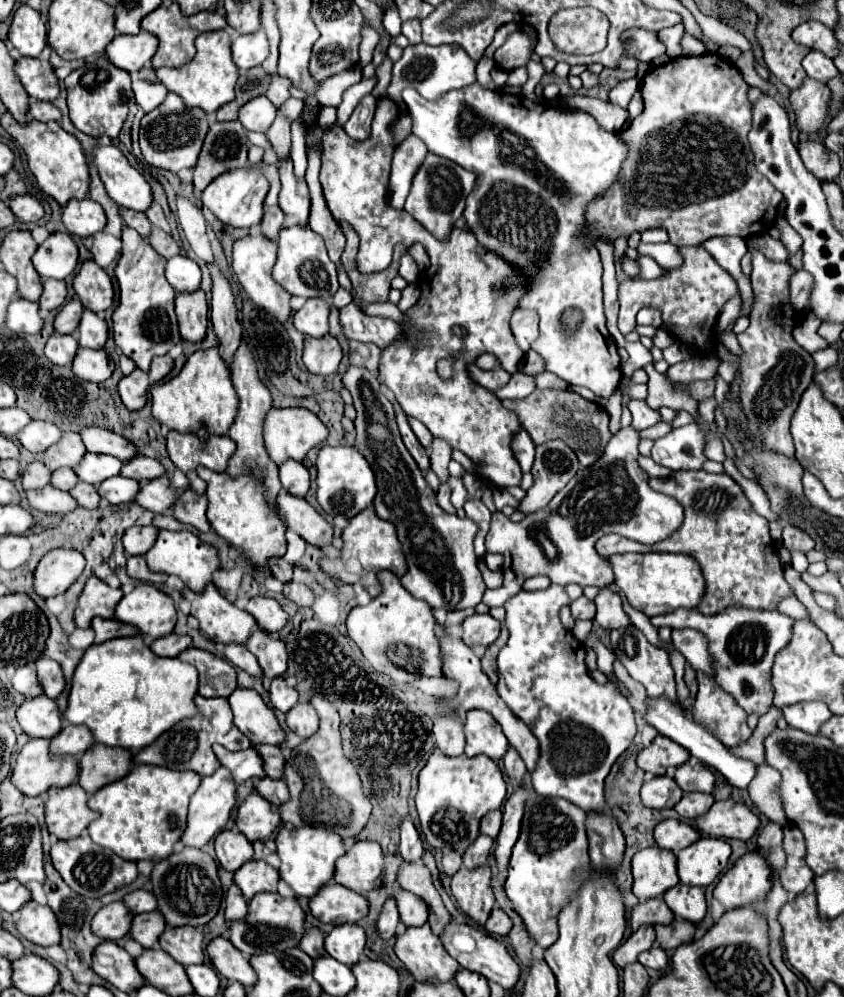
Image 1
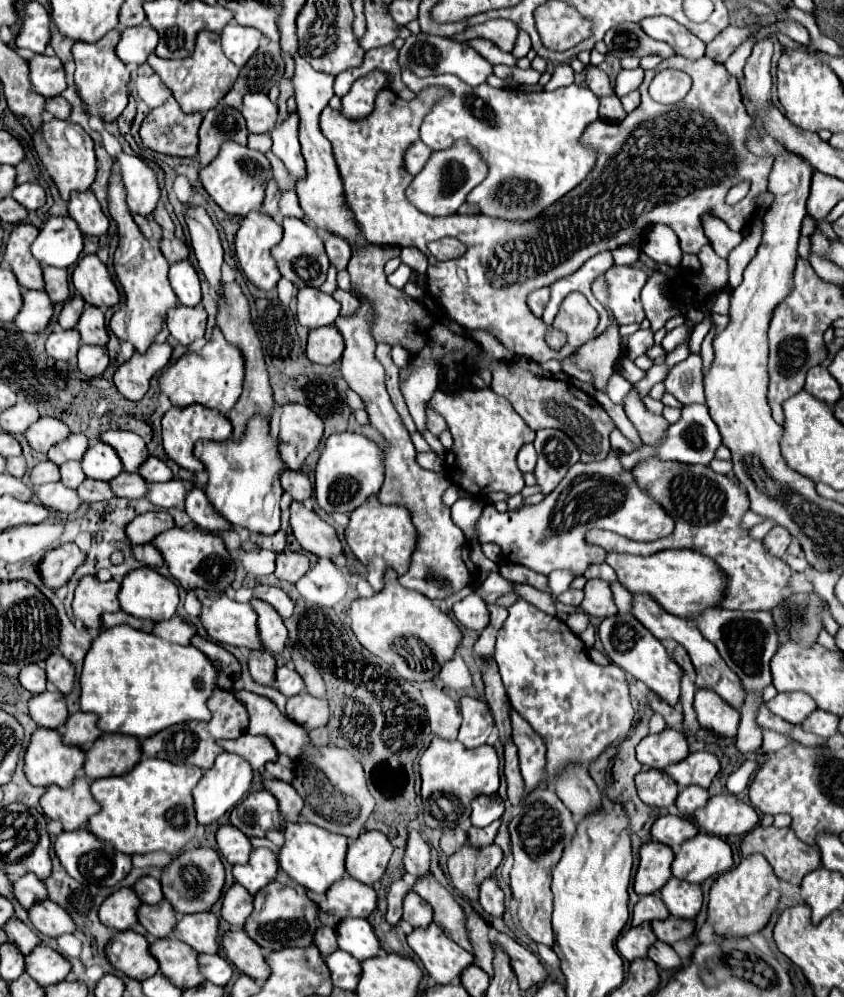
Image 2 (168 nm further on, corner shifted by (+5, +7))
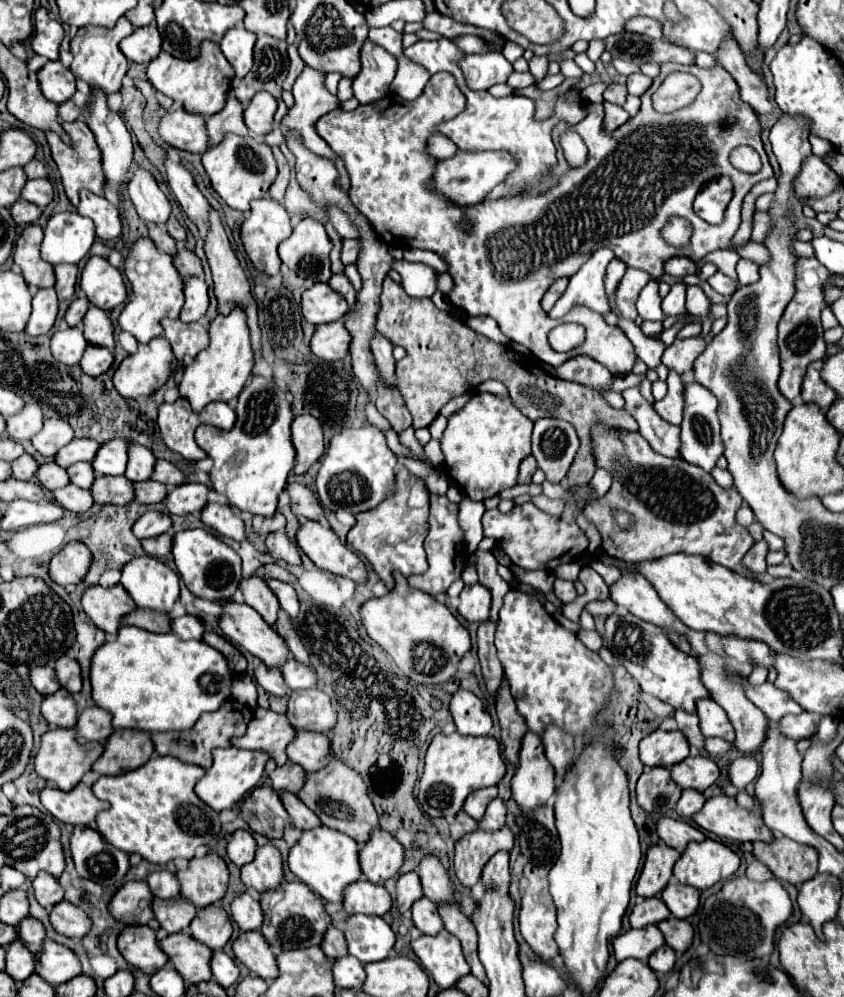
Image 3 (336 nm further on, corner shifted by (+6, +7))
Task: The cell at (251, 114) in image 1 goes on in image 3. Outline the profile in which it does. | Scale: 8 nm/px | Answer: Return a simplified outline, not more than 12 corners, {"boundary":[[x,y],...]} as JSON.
{"boundary":[[255,95],[245,109],[251,135],[265,137],[273,129],[277,101]]}

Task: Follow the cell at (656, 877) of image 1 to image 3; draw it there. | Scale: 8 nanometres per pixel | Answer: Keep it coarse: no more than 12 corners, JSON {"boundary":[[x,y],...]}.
{"boundary":[[659,843],[645,853],[637,895],[655,897],[667,885],[679,851]]}

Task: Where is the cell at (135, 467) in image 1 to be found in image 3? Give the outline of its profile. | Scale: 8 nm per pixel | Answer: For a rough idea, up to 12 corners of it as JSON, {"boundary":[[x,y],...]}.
{"boundary":[[155,463],[153,481],[177,487],[187,481],[173,463]]}

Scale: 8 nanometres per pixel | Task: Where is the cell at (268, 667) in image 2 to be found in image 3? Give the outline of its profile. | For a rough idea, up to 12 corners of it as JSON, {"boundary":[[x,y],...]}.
{"boundary":[[259,665],[255,681],[271,695],[289,695],[279,667]]}

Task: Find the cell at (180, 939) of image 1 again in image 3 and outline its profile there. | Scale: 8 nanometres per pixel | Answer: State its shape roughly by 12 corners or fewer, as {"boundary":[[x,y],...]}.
{"boundary":[[219,903],[197,909],[189,933],[211,951],[233,927]]}

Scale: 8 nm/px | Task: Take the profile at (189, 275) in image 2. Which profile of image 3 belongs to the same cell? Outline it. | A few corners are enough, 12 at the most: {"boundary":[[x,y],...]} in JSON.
{"boundary":[[199,277],[183,279],[181,321],[203,319],[209,297]]}

